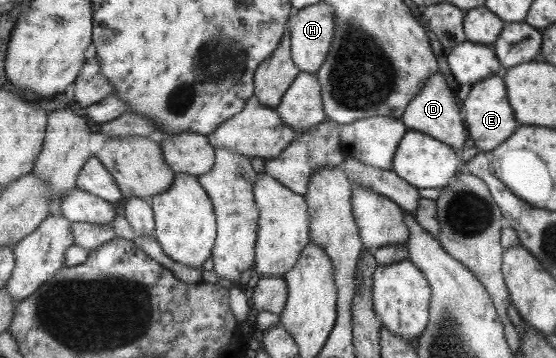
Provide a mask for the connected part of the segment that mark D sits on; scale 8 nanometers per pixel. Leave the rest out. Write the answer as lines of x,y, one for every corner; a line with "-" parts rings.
436,73
428,79
422,91
409,103
402,121
409,130
425,132
426,135
431,135
434,139
449,144
454,151
459,151
459,153
468,139
466,125
460,119
460,109
458,109
454,97
452,97
452,93
450,93
450,89
440,73

